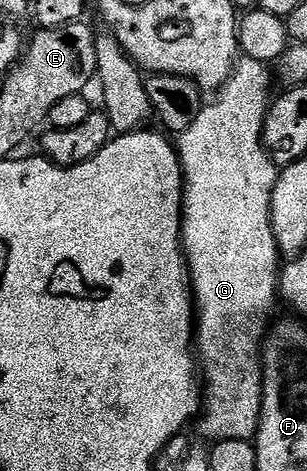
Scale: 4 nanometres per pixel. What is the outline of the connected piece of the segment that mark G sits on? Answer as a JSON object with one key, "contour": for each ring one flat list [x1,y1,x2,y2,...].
{"contour":[[240,56,235,62,235,70,231,72,230,79,212,96,215,97,212,101,210,98,204,104,197,119,193,119,193,123,189,123,189,127,184,133,178,134,177,137,179,162,183,168,183,255,187,259,189,285,193,290,193,300,197,310,197,353,201,358,201,377,205,382,205,408,198,421,200,420,200,431,208,437,208,442,211,443,216,441,251,441,259,429,259,416,263,410,263,370,260,358,257,356,257,343,264,340,265,326,268,324,267,316,270,315,275,301,277,305,279,274,281,272,281,254,275,242,273,223,271,222,271,200,281,169,271,158,267,148,263,146,262,138,263,124,269,112,267,92,271,89,271,77,273,81,272,70,270,73,267,69,270,68,262,61]]}

